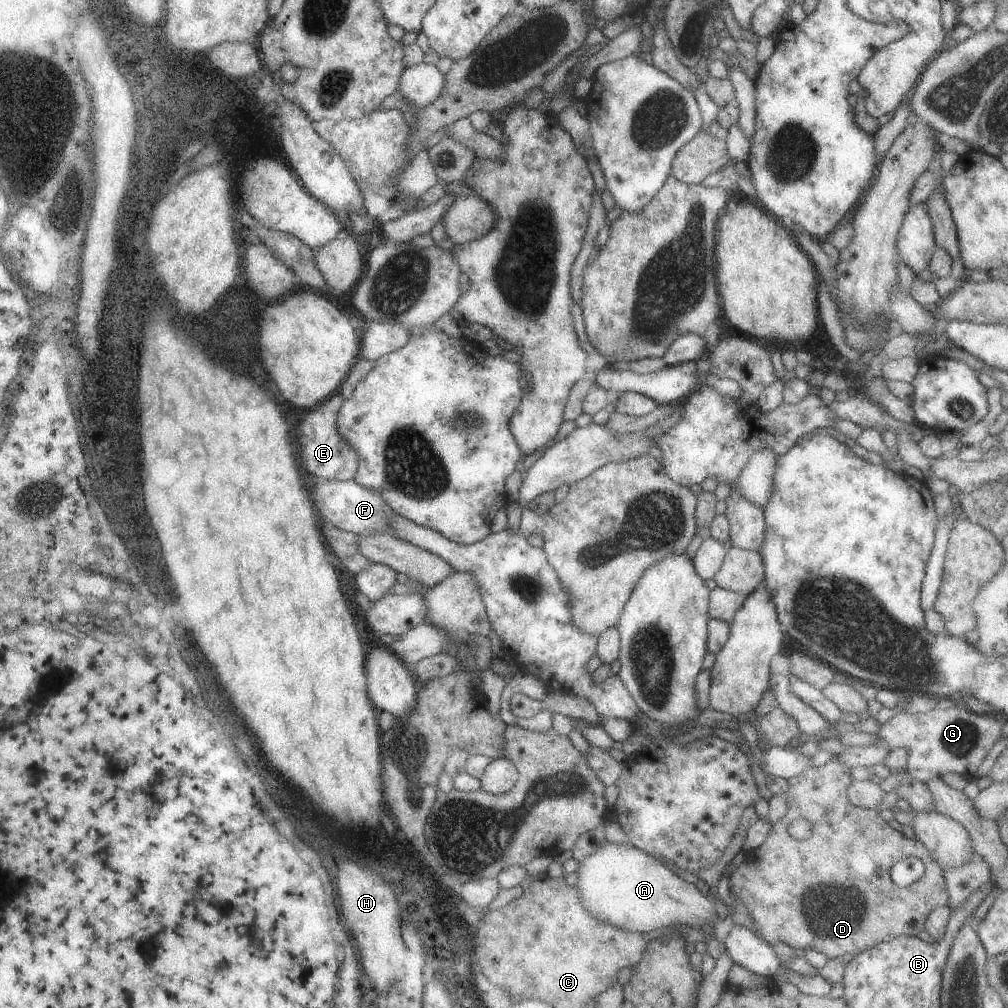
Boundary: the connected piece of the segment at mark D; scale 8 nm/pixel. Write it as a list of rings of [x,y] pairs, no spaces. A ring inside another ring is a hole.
[[[834,754],[833,757],[824,764],[824,766],[808,767],[804,769],[801,774],[793,776],[792,778],[787,778],[788,790],[786,790],[785,794],[786,802],[788,802],[788,809],[786,810],[786,814],[773,824],[772,830],[770,830],[765,841],[760,846],[752,849],[748,854],[746,854],[745,857],[747,859],[744,857],[744,860],[733,869],[733,872],[729,876],[730,894],[732,894],[736,900],[739,899],[740,902],[746,906],[751,917],[750,920],[754,922],[756,934],[758,934],[758,936],[764,939],[768,944],[783,942],[788,946],[801,948],[803,951],[817,950],[818,952],[822,952],[822,954],[826,954],[829,959],[836,957],[842,958],[844,955],[848,954],[856,956],[857,954],[864,952],[864,950],[876,946],[879,942],[896,938],[896,936],[918,936],[918,934],[920,934],[924,929],[927,914],[930,914],[930,912],[932,912],[934,908],[938,908],[938,906],[947,906],[948,904],[949,896],[948,890],[946,890],[943,869],[938,866],[938,862],[934,862],[934,858],[930,856],[928,848],[926,848],[926,846],[924,846],[924,844],[918,839],[907,838],[900,831],[894,829],[893,826],[890,826],[888,822],[880,817],[879,810],[860,808],[848,802],[846,796],[847,788],[853,780],[853,778],[850,778],[850,770],[851,768],[849,766],[844,766],[844,764],[842,764]],[[796,818],[804,818],[804,820],[810,822],[810,826],[812,826],[812,834],[810,834],[810,838],[794,840],[794,838],[788,834],[788,826],[790,826]],[[909,856],[916,856],[916,858],[922,860],[925,868],[924,874],[922,874],[922,877],[918,881],[910,884],[910,886],[899,887],[890,879],[890,870],[892,870],[892,866],[894,866],[896,862],[908,858]],[[822,884],[846,884],[848,890],[858,892],[858,896],[862,896],[864,900],[834,900],[834,898],[832,898],[834,892],[836,892],[836,896],[842,896],[842,888],[844,888],[844,886],[838,886],[838,888],[820,888],[820,900],[810,900],[812,890],[816,890],[816,886],[822,886]]]

